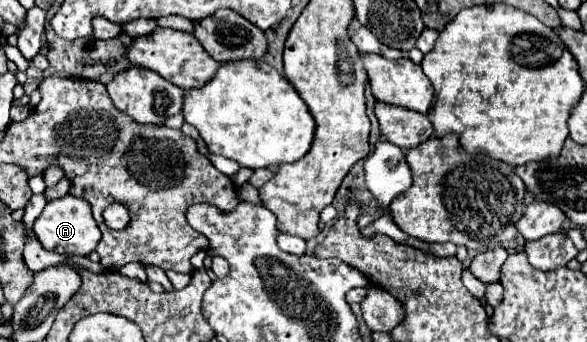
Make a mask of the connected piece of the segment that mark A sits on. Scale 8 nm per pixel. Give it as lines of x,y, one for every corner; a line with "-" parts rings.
65,195
61,199
49,201
47,207
43,209
43,213
37,217
33,231
45,249
63,253
63,255
87,257
91,251
95,251
95,247
101,239
101,231
97,229
93,213
91,213
91,205
85,199
75,197
75,195

